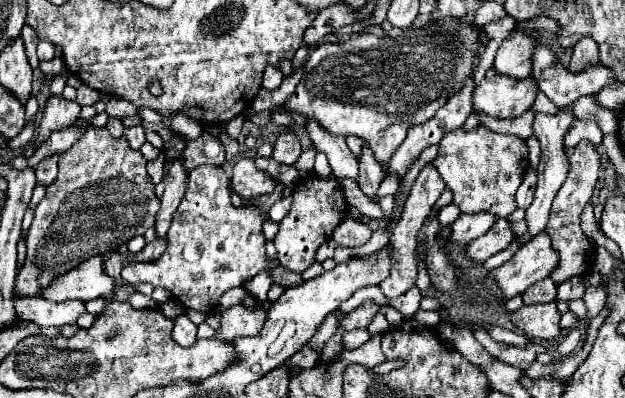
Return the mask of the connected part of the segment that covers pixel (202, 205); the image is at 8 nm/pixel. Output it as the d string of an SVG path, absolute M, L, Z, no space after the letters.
M199 165L189 171L189 185L179 209L173 215L171 227L167 231L167 251L153 263L129 263L123 269L123 279L131 281L133 285L151 283L155 287L169 289L185 307L195 311L209 313L217 307L221 295L227 289L239 287L255 277L259 271L270 273L272 282L283 286L292 287L301 283L301 274L287 271L280 265L269 265L265 259L265 237L263 237L263 223L269 219L257 205L239 205L235 207L229 199L229 179L221 167L215 165Z

